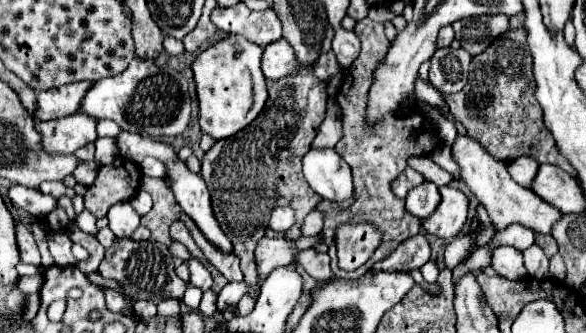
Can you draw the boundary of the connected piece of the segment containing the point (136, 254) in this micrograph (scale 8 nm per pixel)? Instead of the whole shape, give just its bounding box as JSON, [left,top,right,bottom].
[99,239,187,303]

